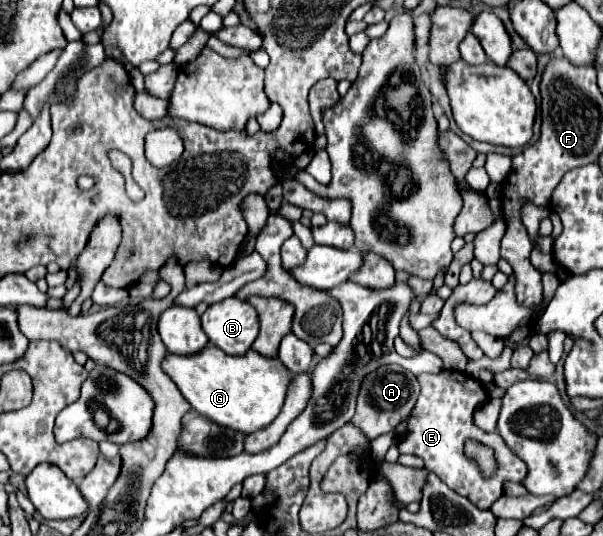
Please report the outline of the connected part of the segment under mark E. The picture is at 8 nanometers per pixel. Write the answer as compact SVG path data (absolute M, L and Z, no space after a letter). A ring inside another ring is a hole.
M442 370L438 374L420 374L420 398L412 410L408 434L400 440L400 454L420 456L430 472L434 472L446 486L456 494L468 498L478 508L490 508L502 496L502 482L514 480L522 482L526 476L526 464L512 454L498 432L484 432L474 424L474 412L480 408L480 402L488 400L488 392L480 380L458 370ZM474 440L494 450L498 470L492 478L484 478L478 464L472 462L464 452L464 442Z

